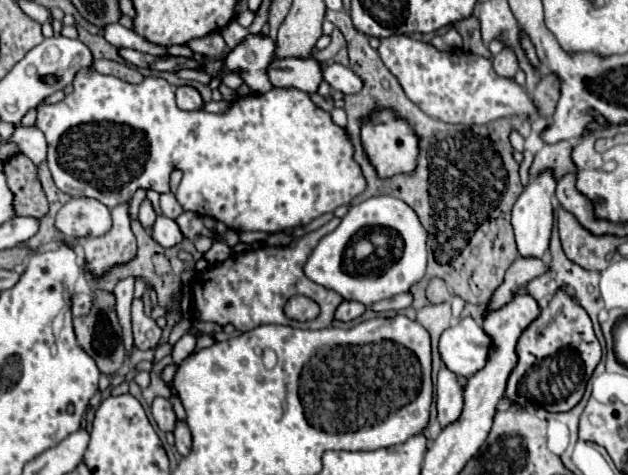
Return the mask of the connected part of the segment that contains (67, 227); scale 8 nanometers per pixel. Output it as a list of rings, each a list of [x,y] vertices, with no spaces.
[[[72,197],[56,217],[56,227],[64,239],[98,237],[110,229],[110,211],[106,205],[92,197]]]

